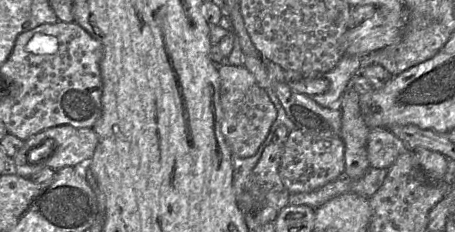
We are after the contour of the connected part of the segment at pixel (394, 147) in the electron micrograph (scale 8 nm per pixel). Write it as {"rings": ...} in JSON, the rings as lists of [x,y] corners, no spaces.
{"rings":[[[372,128],[367,139],[367,156],[371,168],[388,169],[409,148],[386,128]]]}

